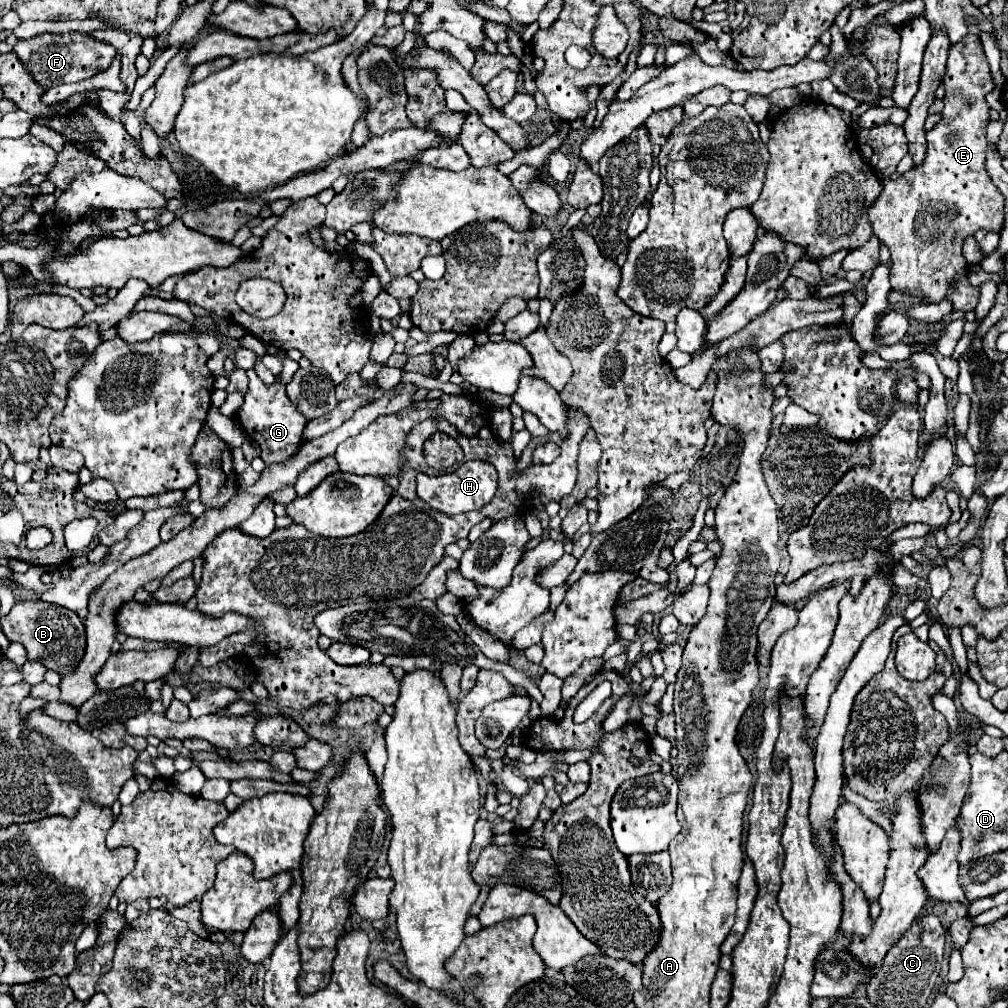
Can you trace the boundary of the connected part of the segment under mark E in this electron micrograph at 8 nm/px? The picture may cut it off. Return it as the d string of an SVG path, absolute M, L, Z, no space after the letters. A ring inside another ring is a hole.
M965 37L959 45L951 45L947 57L947 73L943 77L945 97L943 97L943 111L941 121L927 131L927 155L925 161L917 167L901 175L901 179L883 181L883 193L871 205L869 221L873 233L885 243L891 251L891 287L901 289L907 293L917 293L923 297L923 303L937 303L943 297L949 297L959 311L971 311L977 305L979 289L969 285L967 281L967 261L961 255L961 245L965 237L973 235L979 229L1001 231L1003 227L1003 193L995 189L987 169L985 169L985 155L987 155L987 139L985 127L989 123L989 105L985 95L993 91L991 73L987 65L987 57L983 53L983 45L979 37ZM955 279L955 291L949 293L947 285Z

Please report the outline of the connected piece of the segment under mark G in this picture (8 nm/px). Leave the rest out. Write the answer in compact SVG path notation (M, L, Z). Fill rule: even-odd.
M248 370L246 373L249 375L249 391L245 395L243 405L237 409L237 421L241 423L245 433L259 443L261 459L265 461L265 465L279 463L297 453L297 449L301 447L301 431L307 419L299 415L297 409L287 399L285 385L281 383L265 385L254 370Z

